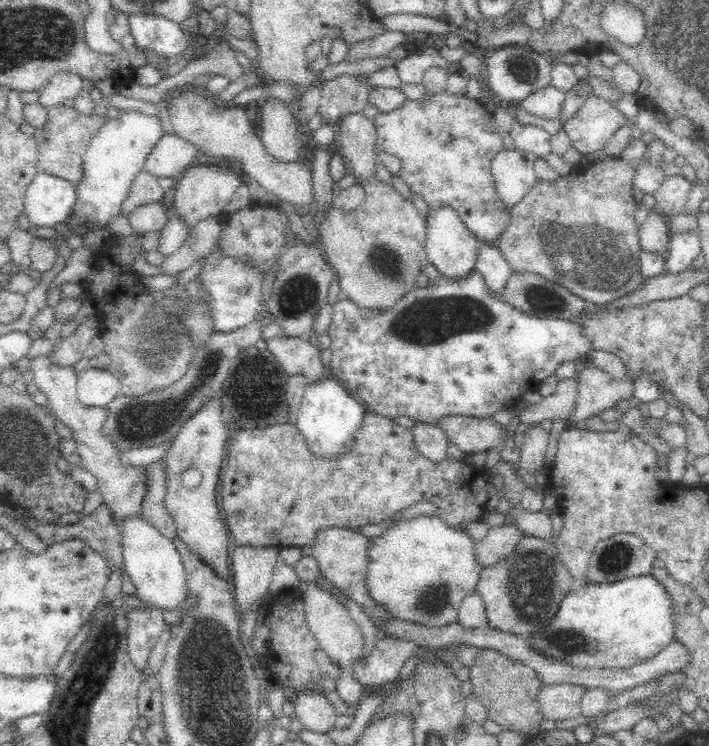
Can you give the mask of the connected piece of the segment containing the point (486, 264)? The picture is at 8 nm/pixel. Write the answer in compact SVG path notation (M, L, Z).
M482 244L480 250L476 271L484 278L488 291L495 298L504 301L512 270L498 247Z

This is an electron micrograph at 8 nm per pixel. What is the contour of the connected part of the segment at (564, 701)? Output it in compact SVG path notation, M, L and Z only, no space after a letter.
M544 684L536 690L540 716L548 720L576 718L580 712L580 698L585 688L576 684Z

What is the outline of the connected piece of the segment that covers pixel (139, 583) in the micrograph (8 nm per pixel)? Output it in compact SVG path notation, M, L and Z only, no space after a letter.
M143 513L124 516L120 523L123 546L123 568L135 586L137 596L151 607L164 610L181 609L186 598L186 573L180 553L167 536L164 536Z

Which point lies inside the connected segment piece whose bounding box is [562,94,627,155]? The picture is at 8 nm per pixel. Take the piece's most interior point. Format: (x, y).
(589, 129)

